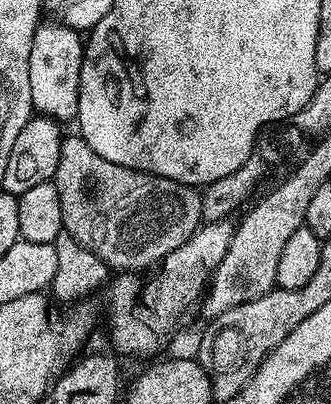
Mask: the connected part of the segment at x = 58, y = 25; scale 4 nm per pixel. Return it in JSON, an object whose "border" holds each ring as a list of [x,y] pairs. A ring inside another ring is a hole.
{"border":[[[48,20],[37,26],[30,48],[30,96],[33,111],[37,115],[54,118],[61,124],[71,123],[75,119],[85,45],[81,31],[62,22]]]}

